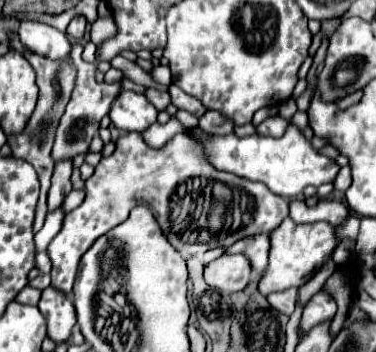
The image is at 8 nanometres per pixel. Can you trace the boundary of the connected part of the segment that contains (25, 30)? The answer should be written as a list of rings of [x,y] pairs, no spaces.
[[[22,21],[18,35],[22,45],[40,57],[50,57],[50,61],[70,61],[72,45],[62,31],[44,23]]]

